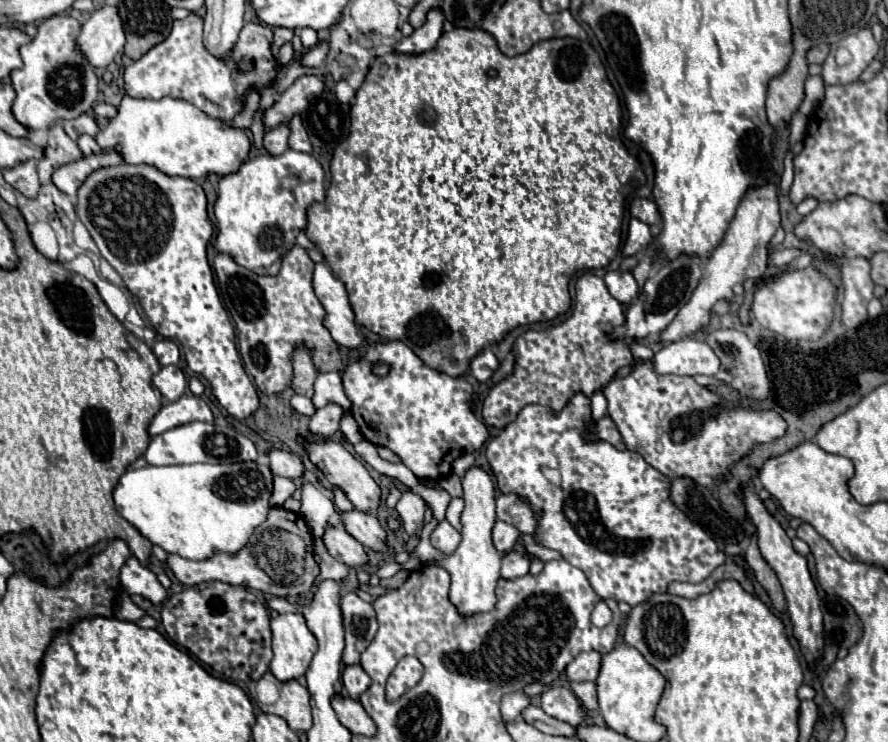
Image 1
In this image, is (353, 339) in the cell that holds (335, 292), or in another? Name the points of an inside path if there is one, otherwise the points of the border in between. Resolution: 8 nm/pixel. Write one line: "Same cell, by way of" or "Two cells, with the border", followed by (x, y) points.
Same cell, by way of (342, 320), (352, 337)

